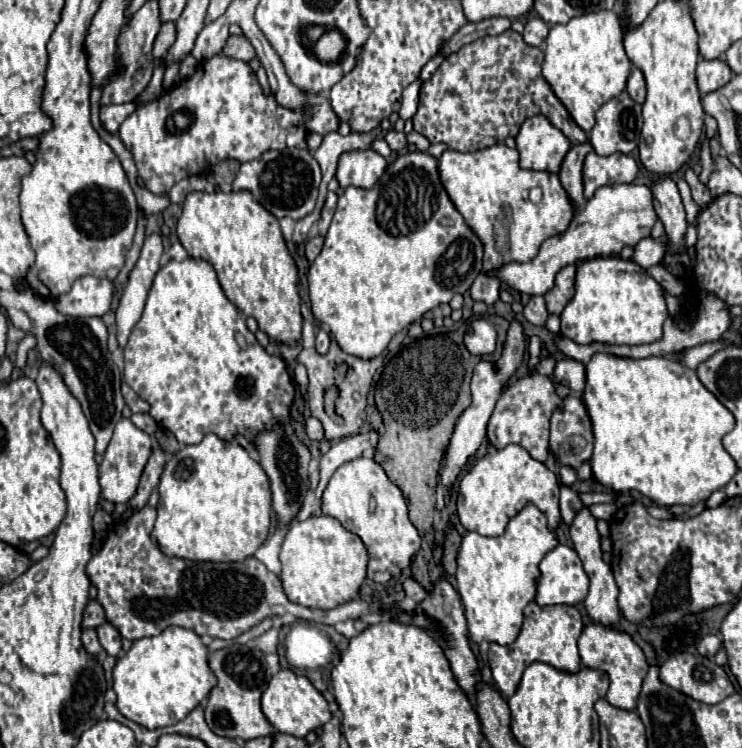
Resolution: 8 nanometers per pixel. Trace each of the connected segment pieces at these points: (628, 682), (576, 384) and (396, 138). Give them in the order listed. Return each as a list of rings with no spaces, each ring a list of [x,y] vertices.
[[[588,623],[588,625],[584,625],[582,635],[578,639],[578,649],[580,649],[582,663],[586,667],[600,669],[600,671],[608,673],[610,689],[608,689],[606,701],[614,707],[632,711],[636,707],[636,699],[638,699],[642,681],[648,673],[646,657],[644,657],[642,649],[634,643],[634,639],[628,633],[618,631],[614,627],[606,627],[606,625],[600,625],[600,623]]]
[[[576,359],[558,361],[558,365],[554,369],[554,381],[570,387],[576,393],[582,393],[584,391],[584,383],[586,383],[584,363],[580,363]]]
[[[392,129],[384,135],[384,141],[390,145],[392,151],[398,151],[398,149],[406,147],[406,135],[398,133],[398,131],[392,131]]]

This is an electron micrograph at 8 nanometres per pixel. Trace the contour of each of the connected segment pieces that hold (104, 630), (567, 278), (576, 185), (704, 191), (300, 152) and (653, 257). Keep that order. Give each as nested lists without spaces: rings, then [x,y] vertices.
[[[102,623],[98,627],[98,637],[100,637],[100,645],[106,649],[108,655],[118,657],[122,651],[122,637],[116,631],[116,627],[112,627],[112,623]]]
[[[568,265],[568,267],[564,267],[564,271],[560,271],[556,275],[556,285],[552,287],[552,291],[548,291],[544,295],[546,305],[548,305],[548,313],[560,315],[562,309],[566,307],[566,303],[572,299],[574,281],[576,281],[576,267],[578,265]]]
[[[590,141],[572,145],[568,155],[564,157],[564,161],[560,165],[560,181],[562,181],[564,189],[568,191],[576,209],[584,207],[584,203],[586,203],[586,199],[582,195],[582,165],[584,165],[584,157],[590,151],[592,151]]]
[[[690,167],[686,169],[684,179],[688,181],[688,185],[690,185],[690,189],[692,189],[692,199],[694,199],[694,203],[696,203],[698,207],[706,207],[706,205],[712,201],[712,195],[708,193],[708,187],[698,181],[696,173],[694,173]]]
[[[308,149],[266,151],[260,159],[240,165],[240,171],[232,183],[232,191],[250,191],[254,199],[276,219],[292,217],[294,221],[298,221],[314,209],[320,179],[320,165]]]
[[[666,235],[654,239],[654,237],[644,237],[638,241],[638,245],[634,247],[634,257],[632,261],[636,261],[640,267],[652,267],[658,265],[664,257],[664,239],[668,239]]]

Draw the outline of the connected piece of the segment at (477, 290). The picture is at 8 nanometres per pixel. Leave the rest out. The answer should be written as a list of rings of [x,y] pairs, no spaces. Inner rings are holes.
[[[480,273],[476,277],[476,281],[472,283],[472,299],[474,301],[484,301],[486,305],[494,305],[498,301],[498,293],[500,293],[500,281],[496,277],[488,277],[484,273]]]

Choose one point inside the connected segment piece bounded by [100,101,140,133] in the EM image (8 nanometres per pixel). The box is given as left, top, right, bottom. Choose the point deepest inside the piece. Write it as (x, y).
(111, 116)

